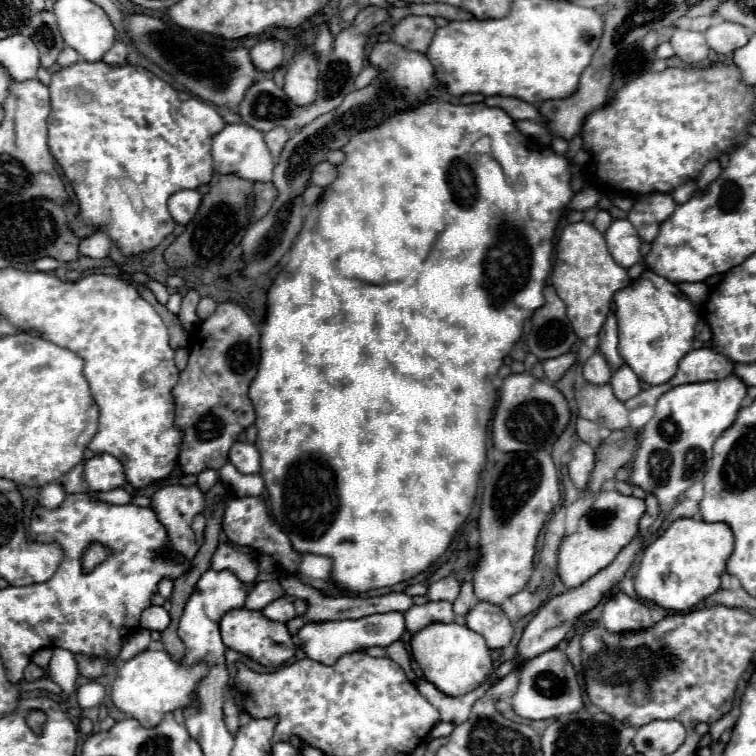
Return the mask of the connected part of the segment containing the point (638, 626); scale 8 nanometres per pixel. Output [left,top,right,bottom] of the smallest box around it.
[600,592,652,634]

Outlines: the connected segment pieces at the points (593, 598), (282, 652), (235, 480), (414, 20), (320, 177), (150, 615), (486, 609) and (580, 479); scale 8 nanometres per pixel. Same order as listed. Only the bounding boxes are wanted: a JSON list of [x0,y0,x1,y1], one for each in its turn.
[[516,496,658,662],[220,608,296,666],[220,462,264,496],[390,16,436,54],[312,162,338,186],[140,606,170,632],[466,602,512,650],[568,442,596,492]]

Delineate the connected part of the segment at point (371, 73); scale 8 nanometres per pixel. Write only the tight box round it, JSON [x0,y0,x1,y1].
[354,68,376,88]

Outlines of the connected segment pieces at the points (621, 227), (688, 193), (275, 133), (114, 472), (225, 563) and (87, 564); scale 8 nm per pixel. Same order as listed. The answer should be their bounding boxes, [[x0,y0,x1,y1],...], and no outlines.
[[604,220,642,268],[672,180,696,204],[264,126,290,156],[84,454,124,492],[212,532,258,584],[82,542,110,572]]

